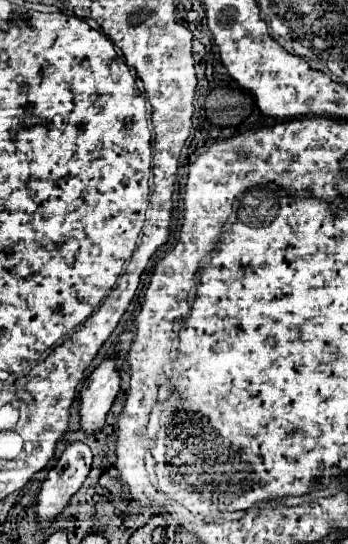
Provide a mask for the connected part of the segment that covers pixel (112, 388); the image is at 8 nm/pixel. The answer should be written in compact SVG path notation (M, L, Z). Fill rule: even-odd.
M114 356L102 360L102 364L90 374L88 384L80 392L80 430L84 434L94 434L104 428L106 414L120 392L120 376L114 364Z

